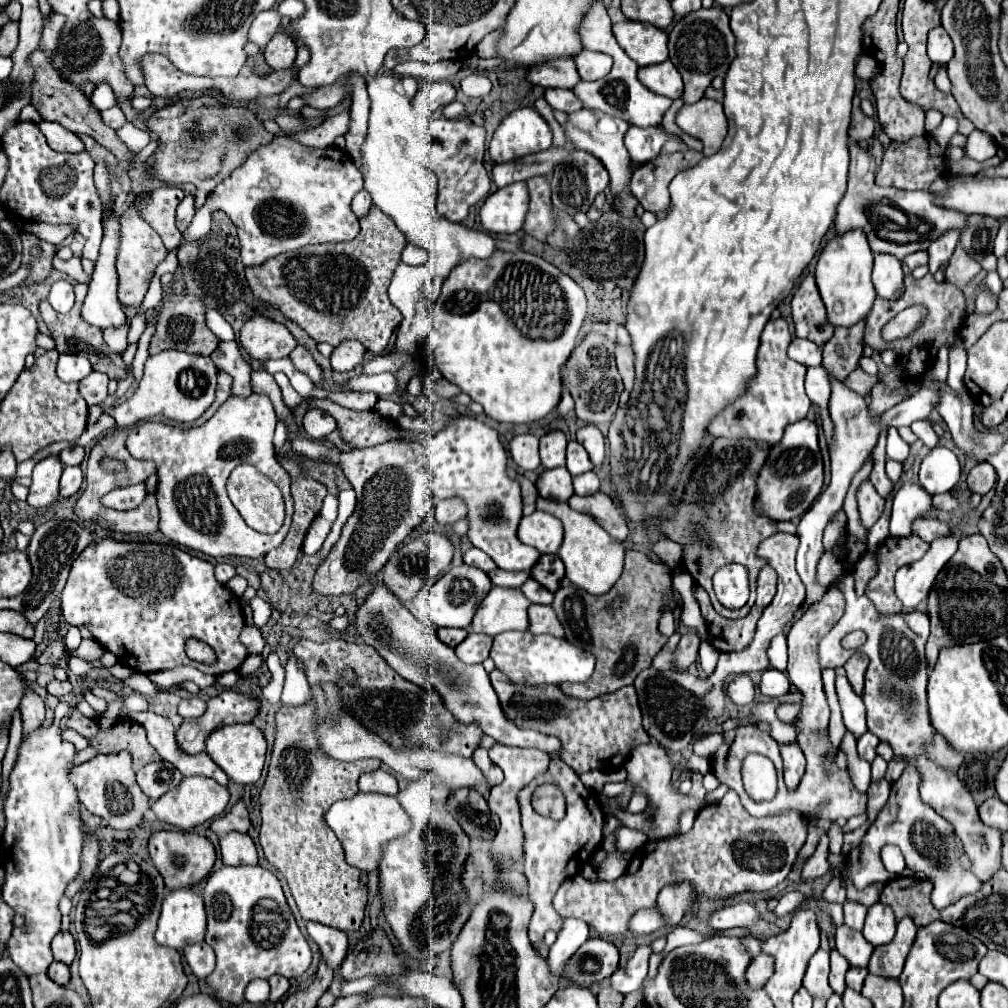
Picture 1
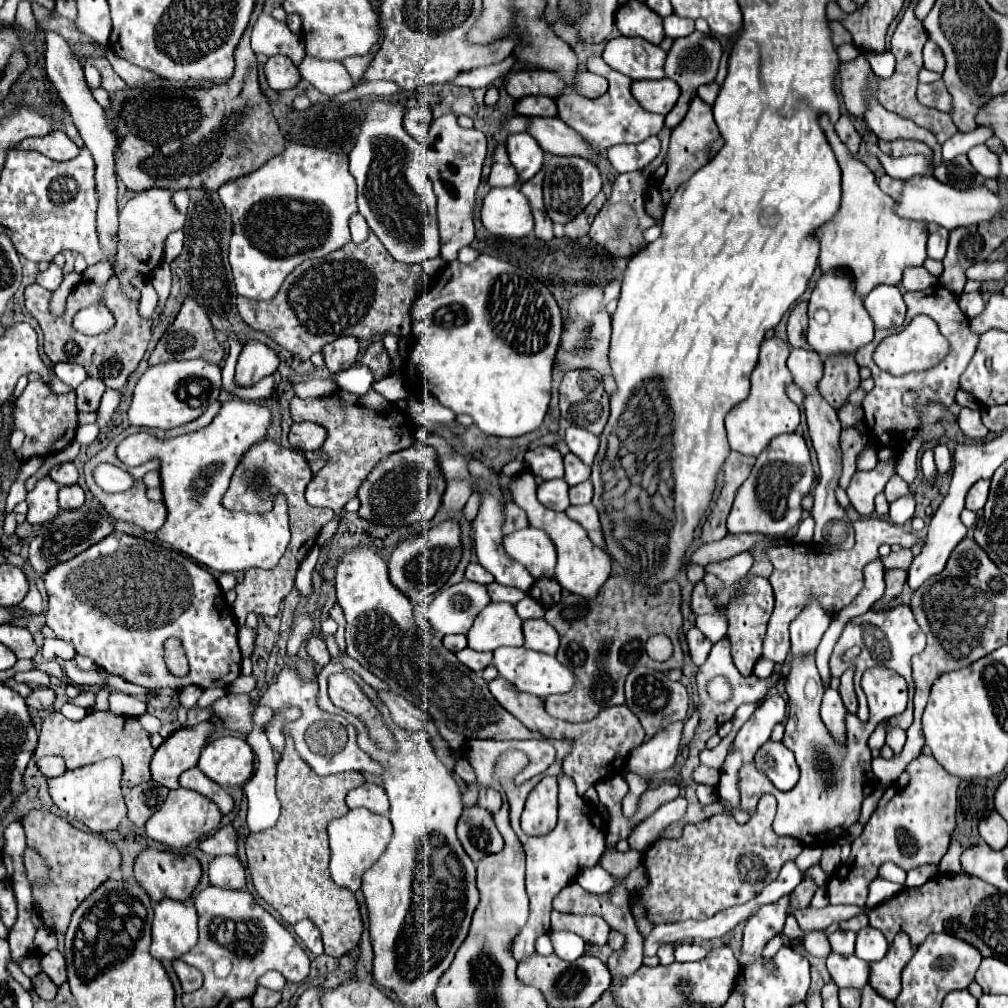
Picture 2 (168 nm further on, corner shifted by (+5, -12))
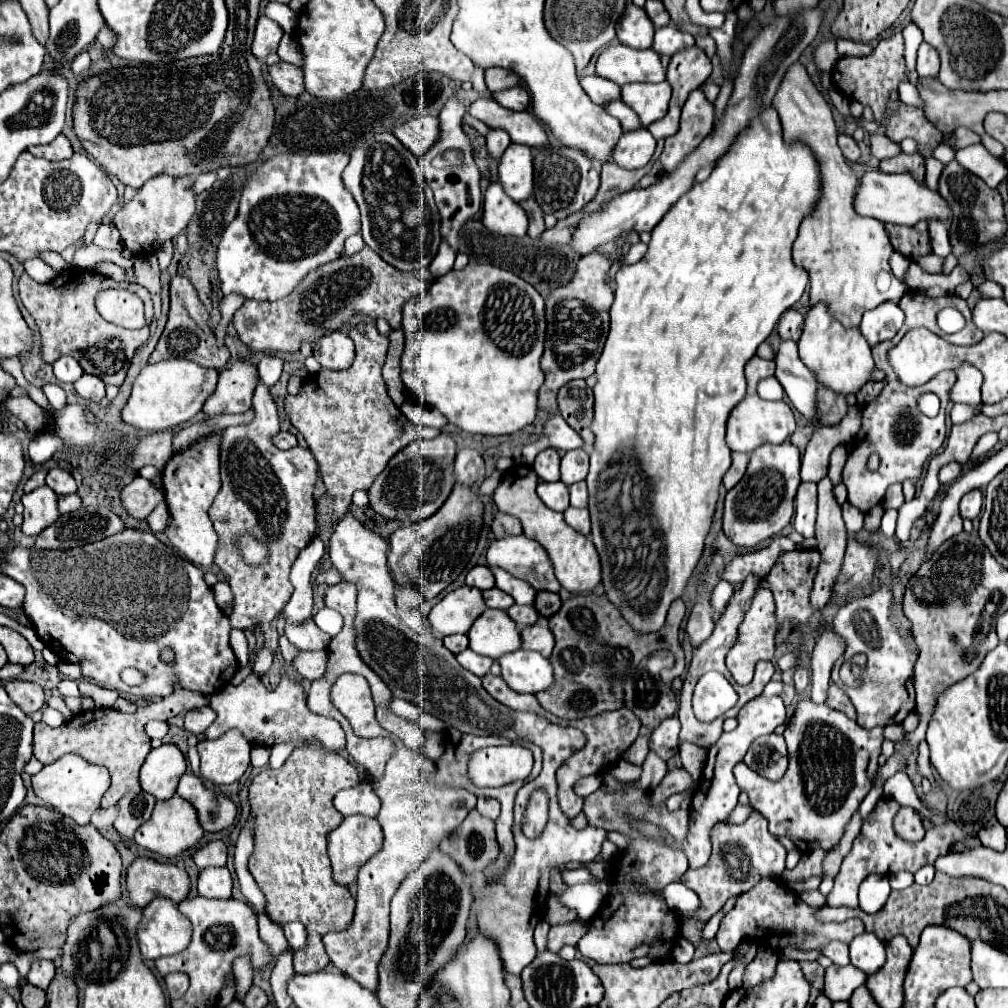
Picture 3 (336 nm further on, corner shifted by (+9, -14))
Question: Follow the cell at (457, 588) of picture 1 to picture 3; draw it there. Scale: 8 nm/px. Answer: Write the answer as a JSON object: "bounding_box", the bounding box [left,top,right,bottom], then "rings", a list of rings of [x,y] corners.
{"bounding_box":[429,586,485,636],"rings":[[[461,586],[449,592],[443,600],[439,600],[429,614],[429,622],[433,630],[441,636],[451,634],[467,634],[471,624],[485,610],[485,602],[481,590],[471,586]]]}

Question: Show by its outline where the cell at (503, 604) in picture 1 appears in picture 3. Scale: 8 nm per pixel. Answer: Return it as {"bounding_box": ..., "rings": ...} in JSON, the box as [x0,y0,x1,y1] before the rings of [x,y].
{"bounding_box":[469,608,521,660],"rings":[[[487,608],[469,630],[469,648],[481,656],[497,660],[501,654],[513,652],[521,646],[515,622],[503,610]]]}

